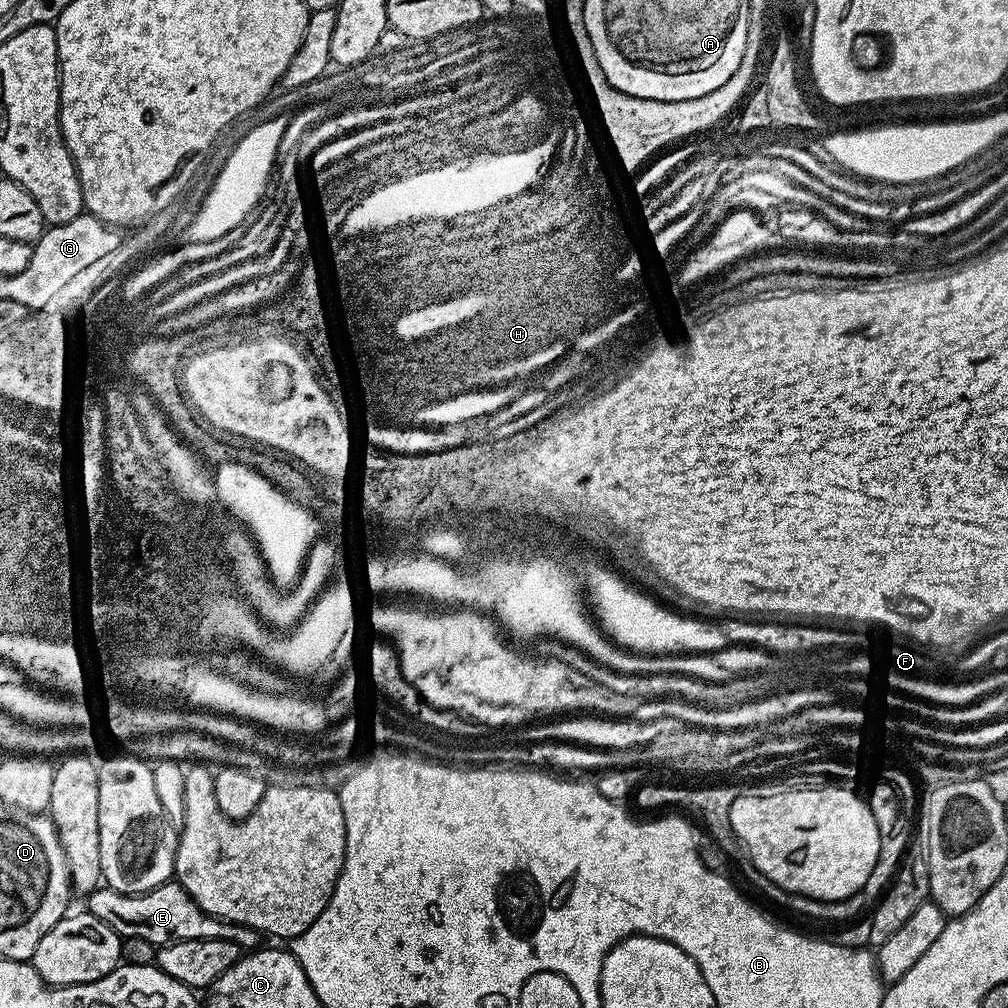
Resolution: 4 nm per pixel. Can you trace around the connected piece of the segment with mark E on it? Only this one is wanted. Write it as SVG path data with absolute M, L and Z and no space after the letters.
M169 882L141 896L123 896L113 888L101 886L94 892L87 893L87 911L91 912L106 926L113 928L121 938L128 936L132 940L145 940L148 944L163 946L187 940L229 940L241 950L255 950L261 947L261 933L252 928L243 928L241 924L230 924L219 920L217 916L207 916L186 894L182 885Z

